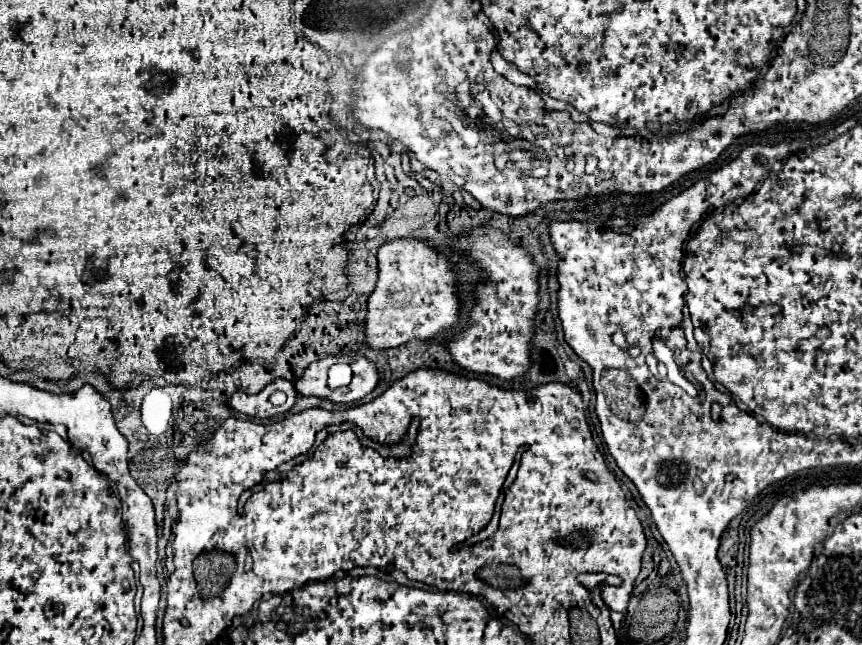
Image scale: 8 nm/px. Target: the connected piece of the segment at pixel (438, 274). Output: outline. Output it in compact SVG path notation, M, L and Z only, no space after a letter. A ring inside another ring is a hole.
M398 238L378 250L378 282L368 298L364 334L382 334L386 322L412 326L416 338L432 338L458 322L458 296L450 262L422 240Z

